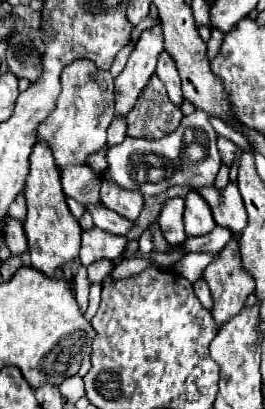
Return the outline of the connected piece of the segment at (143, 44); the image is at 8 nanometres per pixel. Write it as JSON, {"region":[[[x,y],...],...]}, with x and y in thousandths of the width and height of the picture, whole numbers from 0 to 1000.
{"region":[[[600,59],[547,73],[487,137],[472,171],[434,191],[434,284],[479,284],[517,249],[525,225],[585,181],[585,156],[615,127],[615,83]]]}

